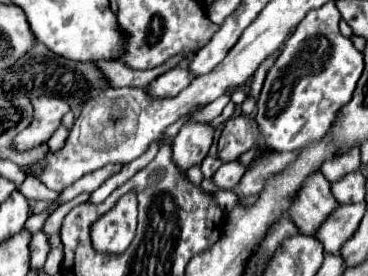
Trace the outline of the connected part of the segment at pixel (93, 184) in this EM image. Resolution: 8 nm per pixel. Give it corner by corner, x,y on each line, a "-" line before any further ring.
106,165
106,167
102,167
102,169
94,171
94,173
78,179
74,185
70,185
68,189
64,189
64,191
60,193
60,201
64,203
64,201
70,201
70,199
74,199
76,195
80,195
80,193
84,193
84,191
94,191
94,189
98,189
106,179
110,179
112,175
116,175
122,167
124,167
124,165

